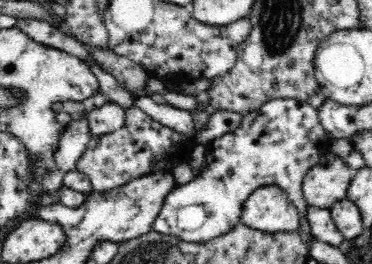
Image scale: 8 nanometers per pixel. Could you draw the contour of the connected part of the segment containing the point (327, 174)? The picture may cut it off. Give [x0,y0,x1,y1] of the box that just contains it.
[302,151,354,209]

